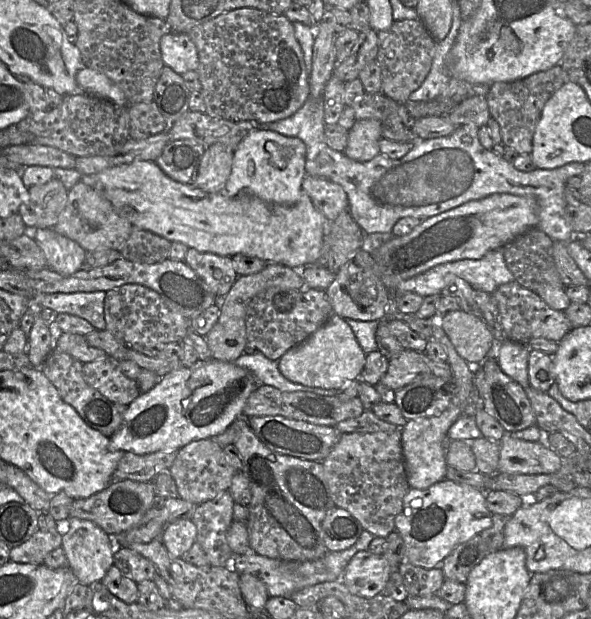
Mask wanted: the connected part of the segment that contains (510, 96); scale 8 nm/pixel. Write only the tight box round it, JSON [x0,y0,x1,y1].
[485,65,564,154]

